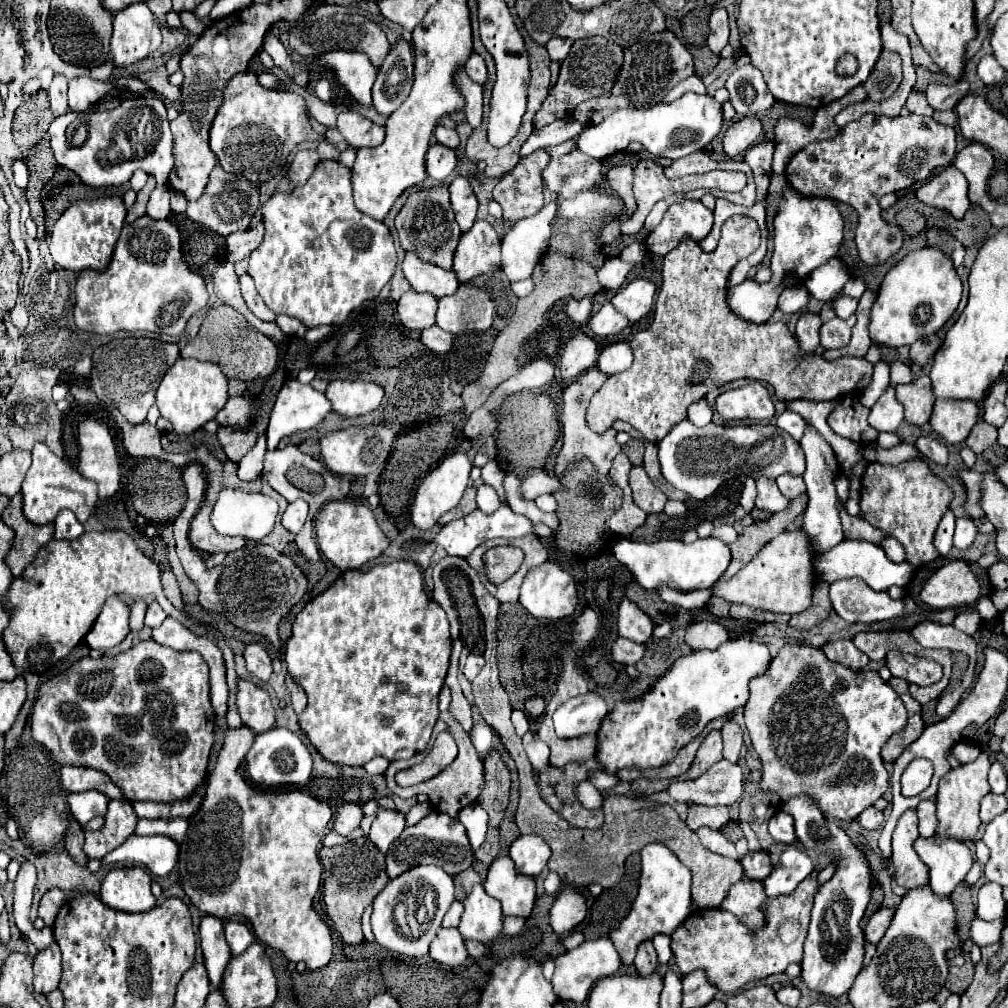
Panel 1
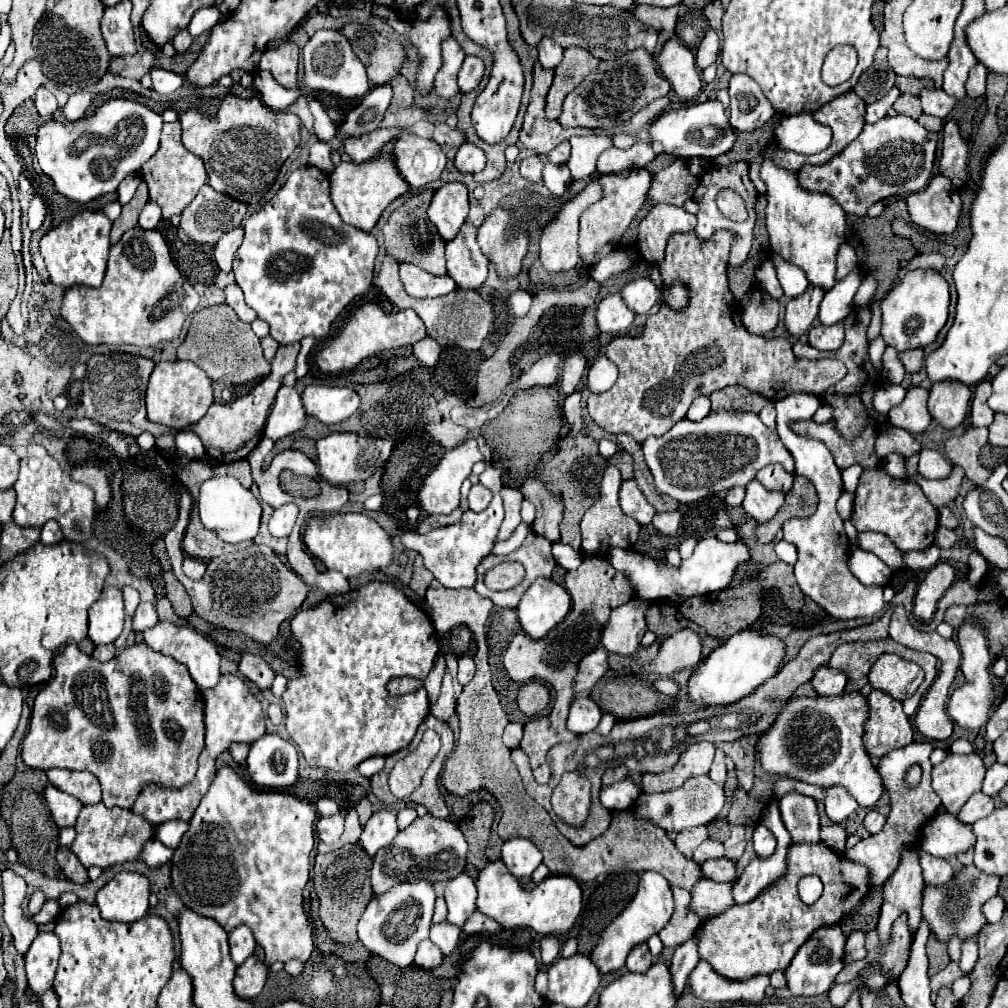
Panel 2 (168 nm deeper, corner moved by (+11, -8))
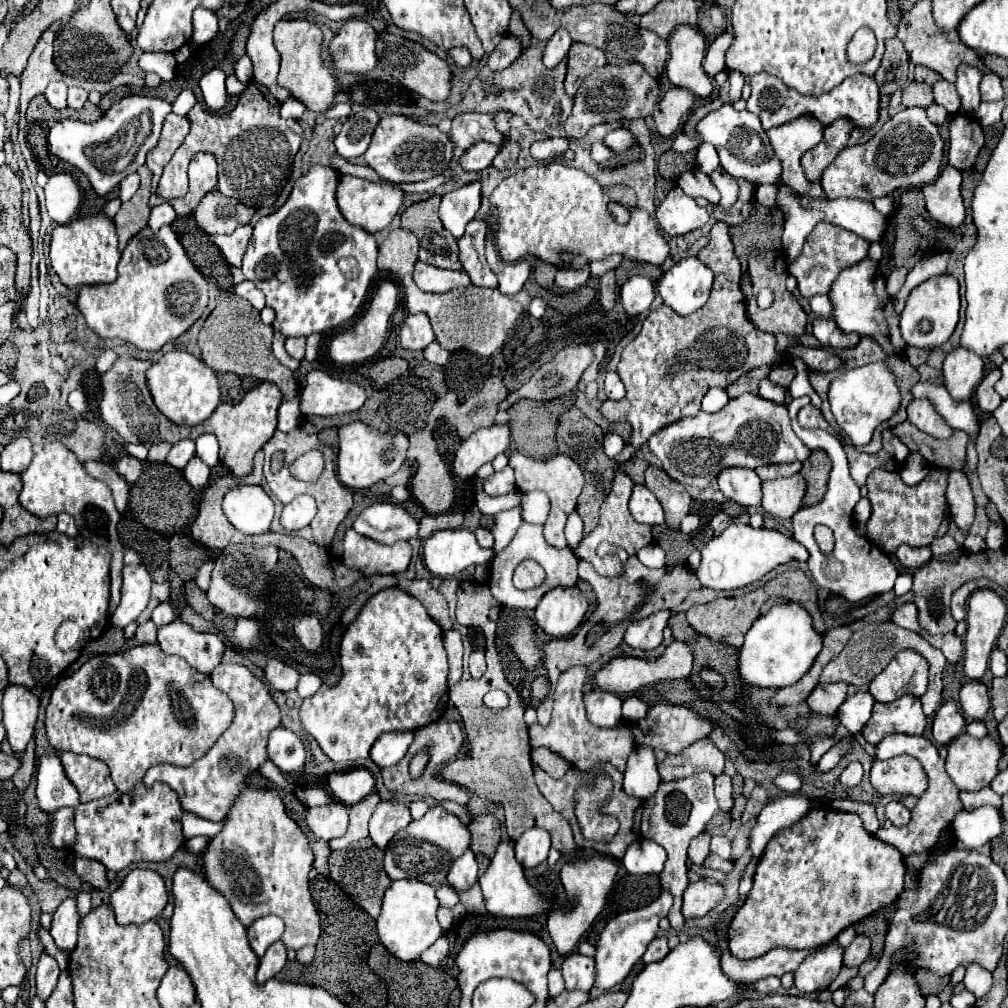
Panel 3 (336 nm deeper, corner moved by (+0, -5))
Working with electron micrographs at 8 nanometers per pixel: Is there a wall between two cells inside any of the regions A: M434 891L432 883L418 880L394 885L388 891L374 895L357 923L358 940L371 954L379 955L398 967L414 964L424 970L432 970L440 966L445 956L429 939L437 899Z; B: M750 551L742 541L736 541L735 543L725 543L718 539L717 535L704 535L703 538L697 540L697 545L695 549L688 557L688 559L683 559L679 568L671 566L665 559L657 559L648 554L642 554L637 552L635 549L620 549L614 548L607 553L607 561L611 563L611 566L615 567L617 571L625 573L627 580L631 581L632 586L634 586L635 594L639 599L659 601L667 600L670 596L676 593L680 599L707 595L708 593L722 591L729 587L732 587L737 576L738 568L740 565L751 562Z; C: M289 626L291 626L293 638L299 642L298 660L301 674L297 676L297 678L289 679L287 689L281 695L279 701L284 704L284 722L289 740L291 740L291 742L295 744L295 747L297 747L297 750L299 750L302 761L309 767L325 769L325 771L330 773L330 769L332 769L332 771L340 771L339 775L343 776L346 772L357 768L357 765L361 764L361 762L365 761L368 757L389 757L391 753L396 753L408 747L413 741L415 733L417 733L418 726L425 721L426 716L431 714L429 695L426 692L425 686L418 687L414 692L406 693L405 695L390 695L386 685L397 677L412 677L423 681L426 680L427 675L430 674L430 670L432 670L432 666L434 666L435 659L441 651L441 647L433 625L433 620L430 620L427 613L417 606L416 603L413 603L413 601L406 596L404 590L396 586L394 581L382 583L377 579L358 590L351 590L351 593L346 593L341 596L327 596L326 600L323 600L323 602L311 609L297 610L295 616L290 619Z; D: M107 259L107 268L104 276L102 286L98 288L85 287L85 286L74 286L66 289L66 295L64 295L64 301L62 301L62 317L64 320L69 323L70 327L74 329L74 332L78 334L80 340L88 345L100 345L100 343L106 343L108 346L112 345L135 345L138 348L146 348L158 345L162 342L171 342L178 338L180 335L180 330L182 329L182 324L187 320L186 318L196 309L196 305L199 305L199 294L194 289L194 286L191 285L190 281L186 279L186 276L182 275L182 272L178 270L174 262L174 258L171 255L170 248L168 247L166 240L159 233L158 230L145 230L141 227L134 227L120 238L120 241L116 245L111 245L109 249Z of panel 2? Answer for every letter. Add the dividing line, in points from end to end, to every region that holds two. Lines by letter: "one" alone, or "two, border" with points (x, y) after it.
A: two, border (428, 938), (426, 937), (417, 946), (413, 963)
B: one
C: one
D: one

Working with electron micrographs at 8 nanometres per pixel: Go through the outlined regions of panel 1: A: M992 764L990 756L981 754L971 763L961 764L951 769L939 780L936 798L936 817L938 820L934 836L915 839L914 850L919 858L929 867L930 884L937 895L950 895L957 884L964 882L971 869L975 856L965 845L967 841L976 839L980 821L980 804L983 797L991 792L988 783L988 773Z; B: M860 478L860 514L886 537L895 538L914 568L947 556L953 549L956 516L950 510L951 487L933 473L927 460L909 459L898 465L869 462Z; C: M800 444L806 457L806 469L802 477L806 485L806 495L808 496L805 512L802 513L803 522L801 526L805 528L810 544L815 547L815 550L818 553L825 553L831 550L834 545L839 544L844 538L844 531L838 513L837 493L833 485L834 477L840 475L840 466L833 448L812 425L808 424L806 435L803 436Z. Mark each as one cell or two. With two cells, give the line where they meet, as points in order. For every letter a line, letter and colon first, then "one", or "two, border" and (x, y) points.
A: two, border (934, 836), (952, 838), (964, 843)
B: two, border (949, 510), (940, 519), (933, 533), (933, 546), (940, 555)
C: one

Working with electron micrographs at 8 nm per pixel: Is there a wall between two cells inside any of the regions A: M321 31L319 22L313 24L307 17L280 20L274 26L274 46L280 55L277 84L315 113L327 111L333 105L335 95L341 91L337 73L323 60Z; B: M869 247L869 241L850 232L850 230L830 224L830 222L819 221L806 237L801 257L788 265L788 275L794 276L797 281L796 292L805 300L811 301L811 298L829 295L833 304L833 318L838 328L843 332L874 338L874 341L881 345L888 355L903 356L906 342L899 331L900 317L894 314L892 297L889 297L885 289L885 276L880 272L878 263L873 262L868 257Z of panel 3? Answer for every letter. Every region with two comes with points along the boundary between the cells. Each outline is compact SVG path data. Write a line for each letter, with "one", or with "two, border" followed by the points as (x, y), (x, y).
A: one
B: two, border (867, 257), (853, 265), (847, 266), (831, 282), (828, 294)

